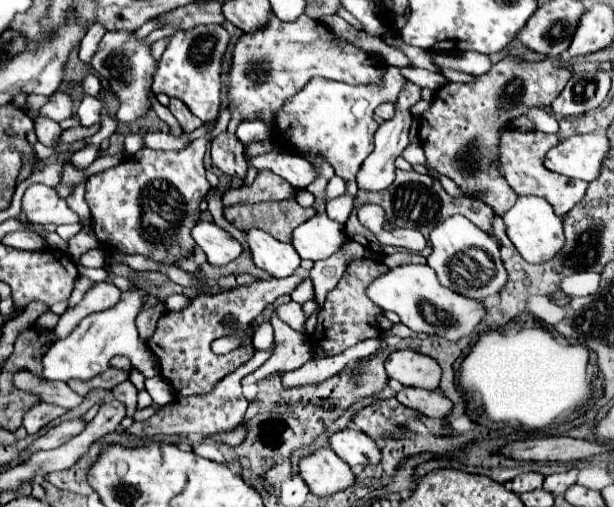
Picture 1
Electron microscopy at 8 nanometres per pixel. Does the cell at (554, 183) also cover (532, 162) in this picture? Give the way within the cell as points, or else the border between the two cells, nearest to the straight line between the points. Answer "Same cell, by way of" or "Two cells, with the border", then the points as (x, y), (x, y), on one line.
Same cell, by way of (539, 177)

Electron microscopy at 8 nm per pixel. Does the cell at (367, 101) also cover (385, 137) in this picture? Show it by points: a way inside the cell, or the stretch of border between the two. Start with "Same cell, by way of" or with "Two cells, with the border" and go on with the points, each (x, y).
Two cells, with the border (355, 180), (361, 165), (372, 153), (372, 150), (374, 150), (374, 136), (380, 125)

